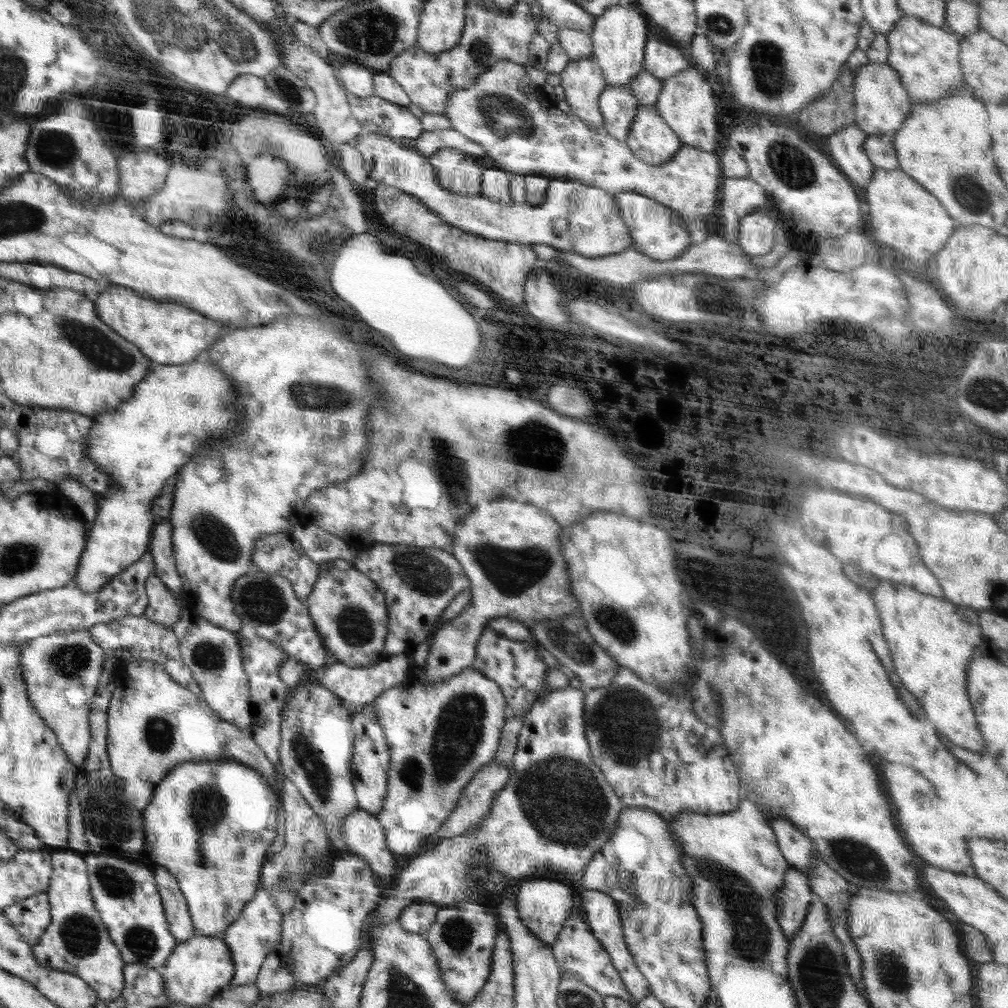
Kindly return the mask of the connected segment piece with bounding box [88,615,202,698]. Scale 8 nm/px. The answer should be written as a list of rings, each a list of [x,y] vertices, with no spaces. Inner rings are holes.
[[[130,615],[122,619],[112,620],[110,623],[95,624],[88,631],[90,631],[90,635],[93,636],[94,640],[104,647],[106,651],[129,649],[136,658],[153,660],[156,663],[162,664],[162,668],[168,672],[168,676],[172,680],[175,680],[180,686],[201,698],[202,692],[199,684],[192,677],[190,667],[182,660],[178,638],[176,638],[170,627],[154,623],[154,621],[148,621],[148,619],[144,618],[144,615]]]

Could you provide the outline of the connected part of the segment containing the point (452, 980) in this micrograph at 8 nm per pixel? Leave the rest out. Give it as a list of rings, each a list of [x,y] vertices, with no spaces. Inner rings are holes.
[[[460,901],[438,910],[434,924],[424,934],[438,959],[441,980],[452,991],[454,999],[462,1001],[464,1006],[475,999],[488,981],[499,930],[496,918],[487,912],[485,906],[472,904],[470,901]]]

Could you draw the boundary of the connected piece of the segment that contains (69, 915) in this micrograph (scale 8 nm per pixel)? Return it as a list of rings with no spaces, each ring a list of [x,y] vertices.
[[[58,852],[53,856],[53,878],[49,884],[49,904],[52,906],[52,924],[47,927],[45,935],[38,945],[34,945],[34,957],[50,968],[63,972],[70,972],[75,976],[81,977],[87,984],[98,992],[98,1002],[105,1003],[117,999],[126,986],[125,981],[125,960],[122,959],[120,950],[108,935],[106,926],[102,923],[101,917],[97,912],[94,899],[90,895],[90,881],[88,864],[84,856],[76,852]]]

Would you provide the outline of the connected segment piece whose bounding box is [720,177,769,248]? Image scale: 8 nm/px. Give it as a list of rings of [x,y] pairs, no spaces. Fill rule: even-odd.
[[[724,177],[724,180],[721,182],[721,203],[722,203],[722,218],[723,224],[725,225],[725,234],[726,239],[732,244],[736,244],[738,248],[741,248],[740,243],[738,243],[738,224],[740,224],[740,220],[744,218],[744,216],[748,216],[748,214],[752,214],[752,212],[756,212],[758,208],[768,207],[768,198],[766,191],[764,188],[760,186],[760,184],[756,184],[752,178],[730,178]]]

